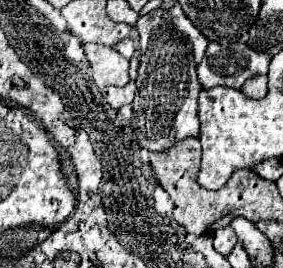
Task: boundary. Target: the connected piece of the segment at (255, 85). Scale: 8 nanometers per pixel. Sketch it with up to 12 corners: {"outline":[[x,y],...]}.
{"outline":[[256,76],[240,88],[248,98],[266,96],[266,76]]}

